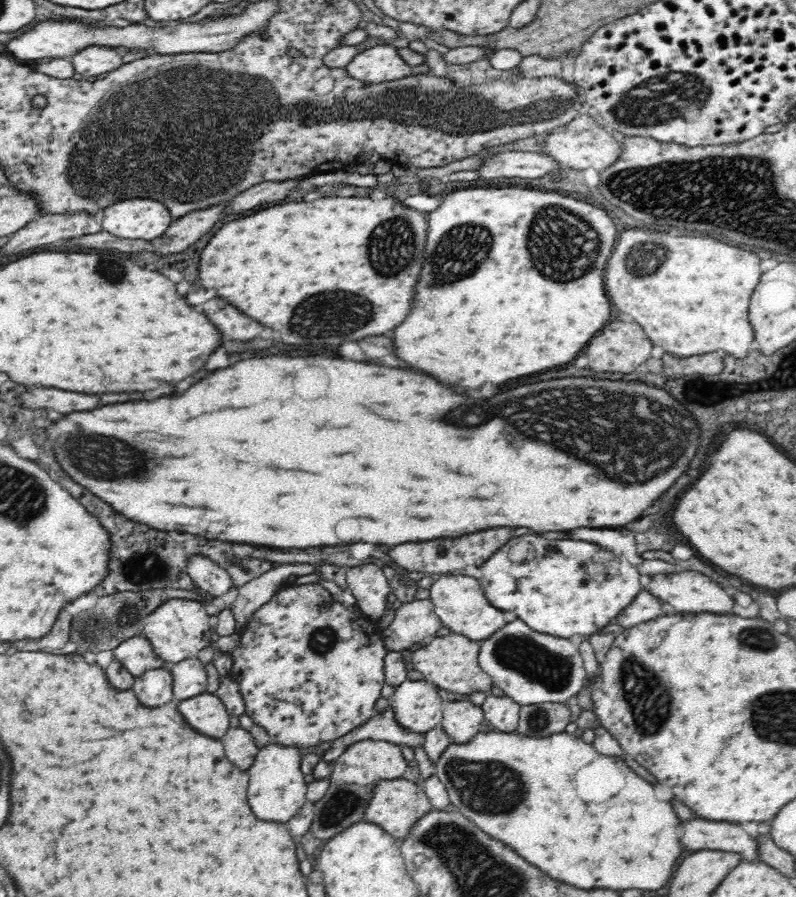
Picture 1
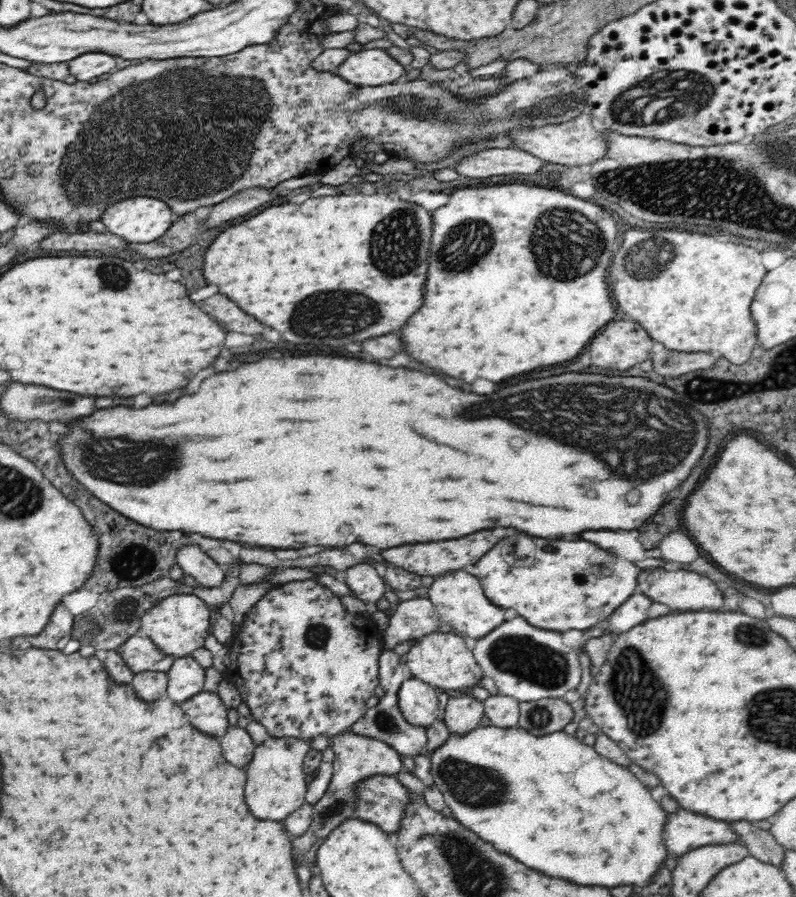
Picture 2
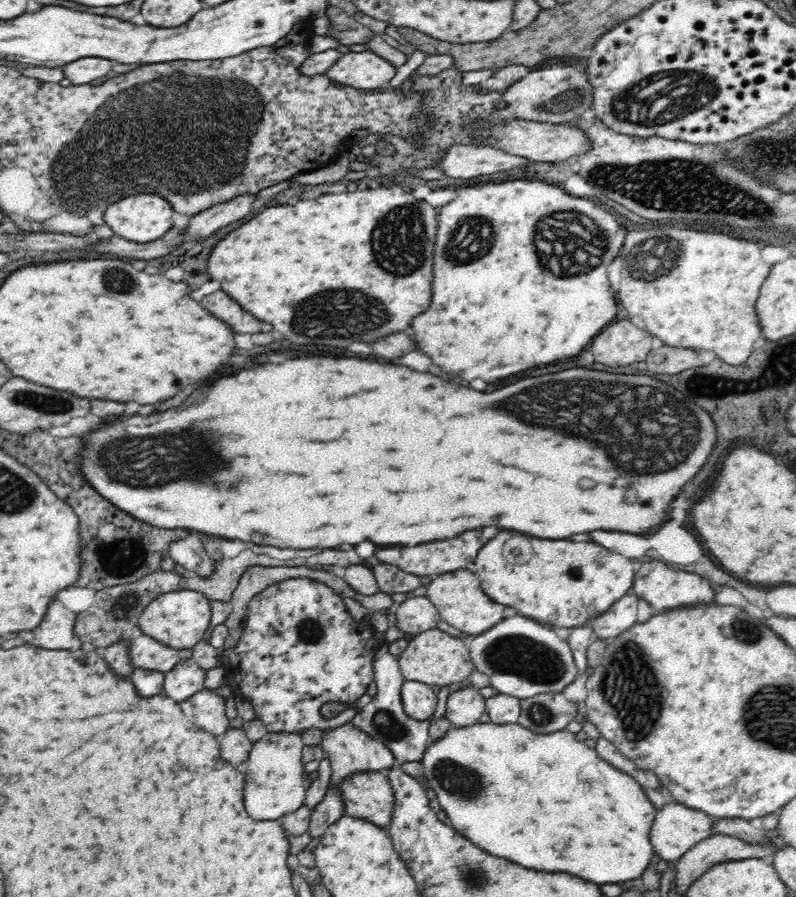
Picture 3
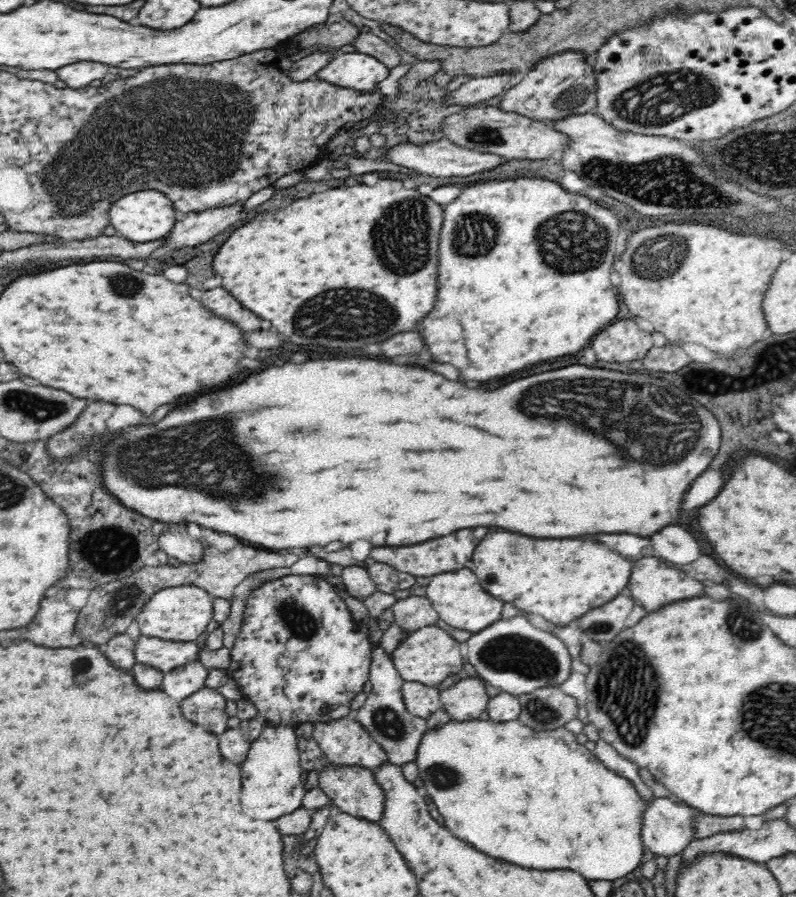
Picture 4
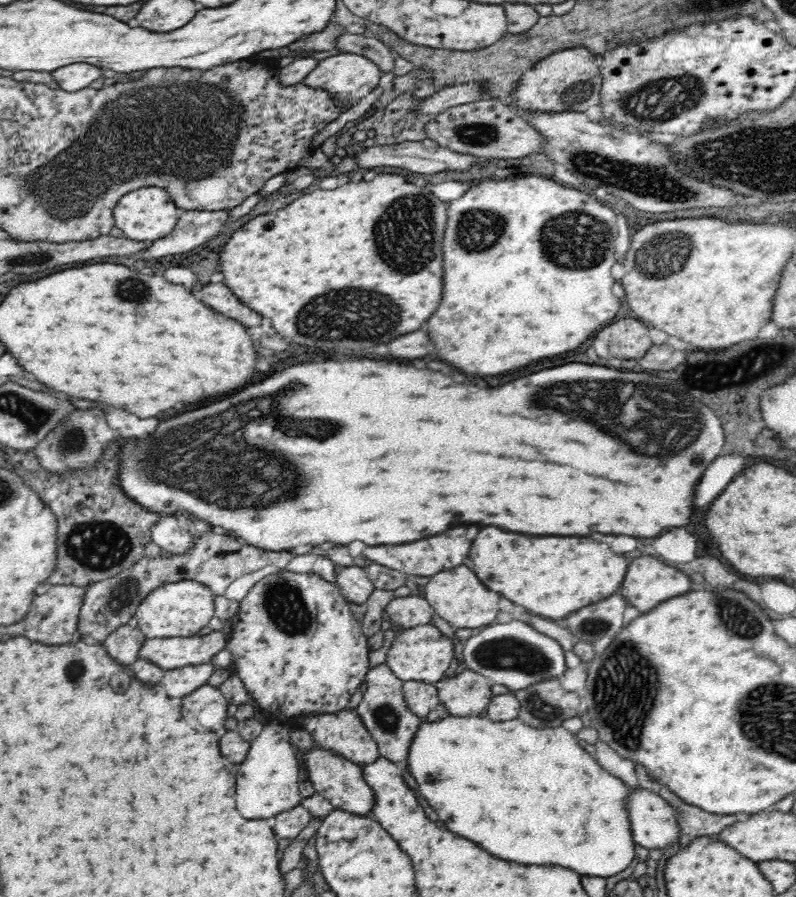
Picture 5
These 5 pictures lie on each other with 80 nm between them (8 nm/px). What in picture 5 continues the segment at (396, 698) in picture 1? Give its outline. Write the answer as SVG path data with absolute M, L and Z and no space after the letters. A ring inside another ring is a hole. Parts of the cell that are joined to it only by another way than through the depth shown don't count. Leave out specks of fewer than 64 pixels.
M418 680L404 682L403 695L408 708L420 718L425 718L441 702L434 684Z

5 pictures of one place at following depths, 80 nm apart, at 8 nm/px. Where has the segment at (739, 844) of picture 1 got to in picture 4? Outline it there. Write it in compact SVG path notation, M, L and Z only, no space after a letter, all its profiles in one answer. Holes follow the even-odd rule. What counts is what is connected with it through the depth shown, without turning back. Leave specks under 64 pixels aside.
M673 797L648 798L644 804L642 838L648 852L666 857L681 853L694 836L694 811Z

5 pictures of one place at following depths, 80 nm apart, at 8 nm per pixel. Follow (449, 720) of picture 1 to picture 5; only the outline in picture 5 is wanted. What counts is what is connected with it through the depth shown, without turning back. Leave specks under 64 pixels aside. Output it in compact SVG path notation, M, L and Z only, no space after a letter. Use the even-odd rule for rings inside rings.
M464 669L436 682L439 699L453 716L479 715L492 700L492 682L472 669Z

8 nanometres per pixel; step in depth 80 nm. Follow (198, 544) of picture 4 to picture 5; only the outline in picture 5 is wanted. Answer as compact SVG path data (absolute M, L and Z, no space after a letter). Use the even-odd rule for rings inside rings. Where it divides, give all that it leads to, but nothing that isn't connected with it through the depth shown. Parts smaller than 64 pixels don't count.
M178 512L160 515L160 520L151 527L151 540L160 548L164 548L166 552L170 552L172 556L180 554L192 546L192 536L180 526L178 521L181 517L183 515Z

